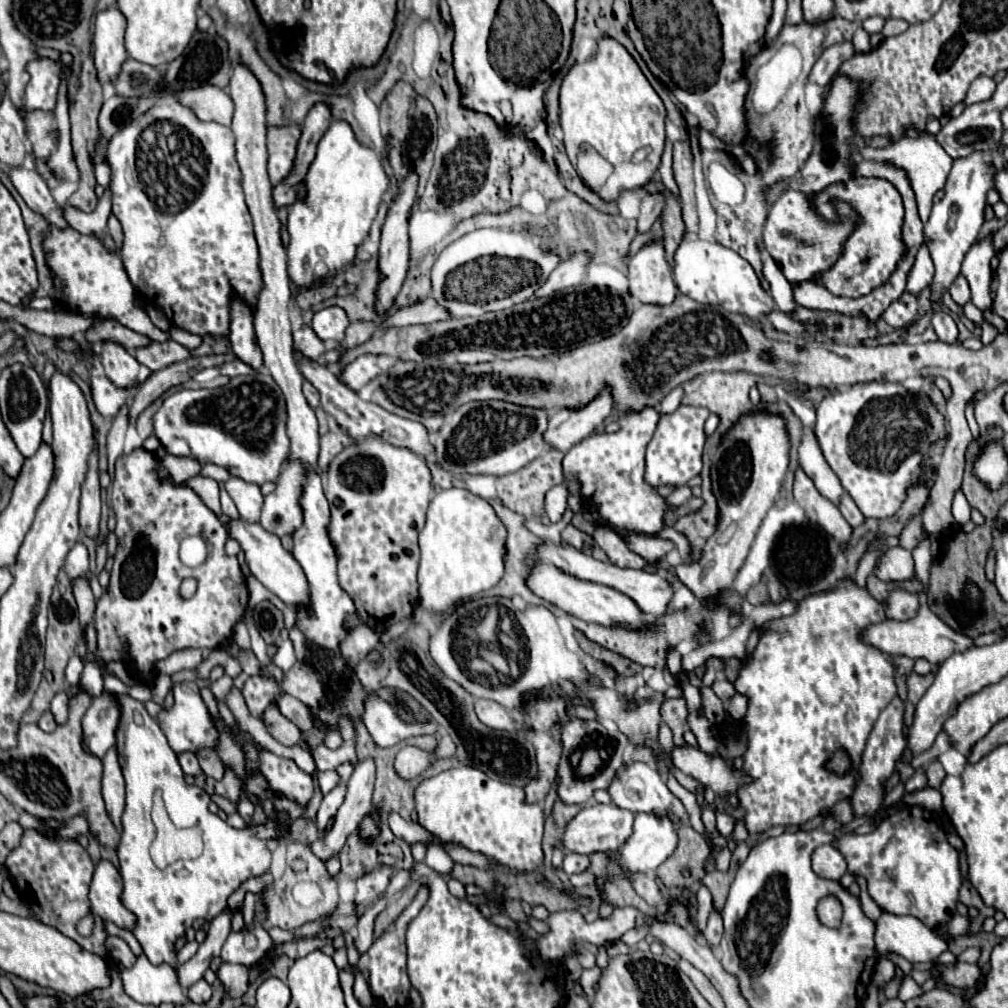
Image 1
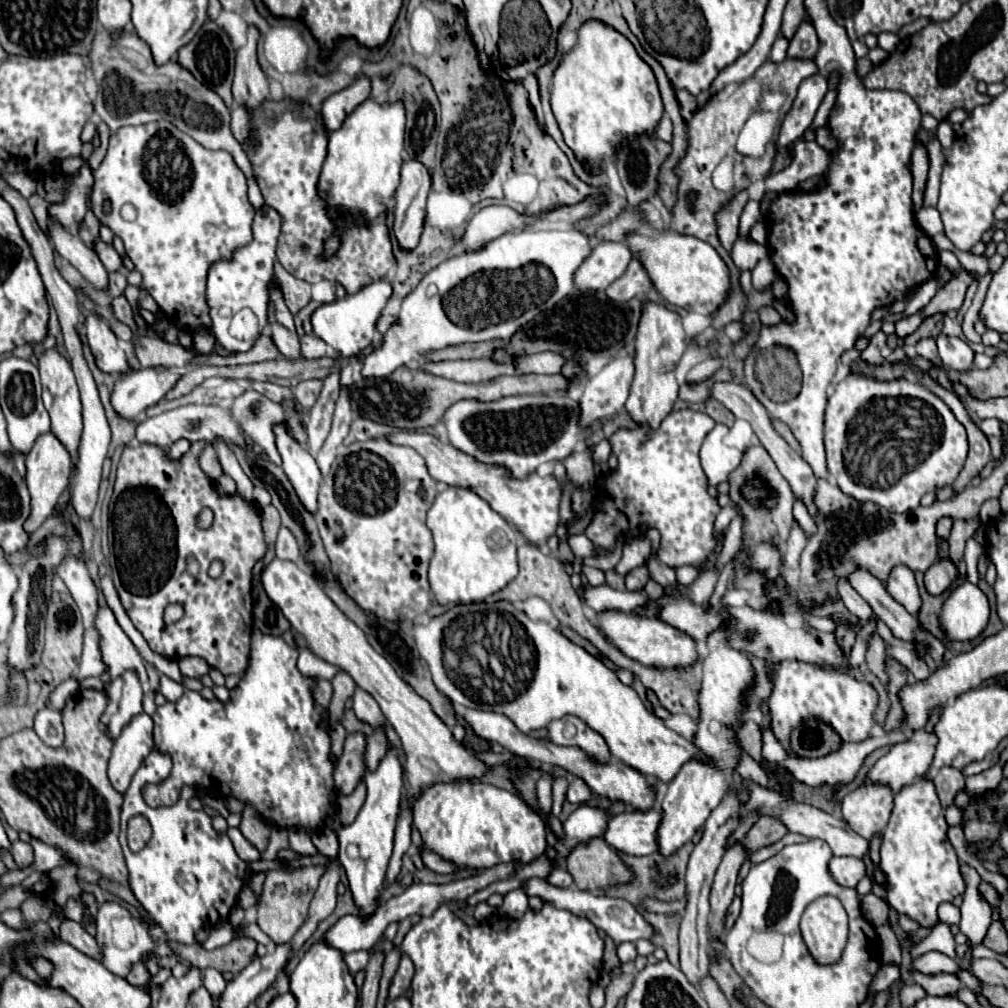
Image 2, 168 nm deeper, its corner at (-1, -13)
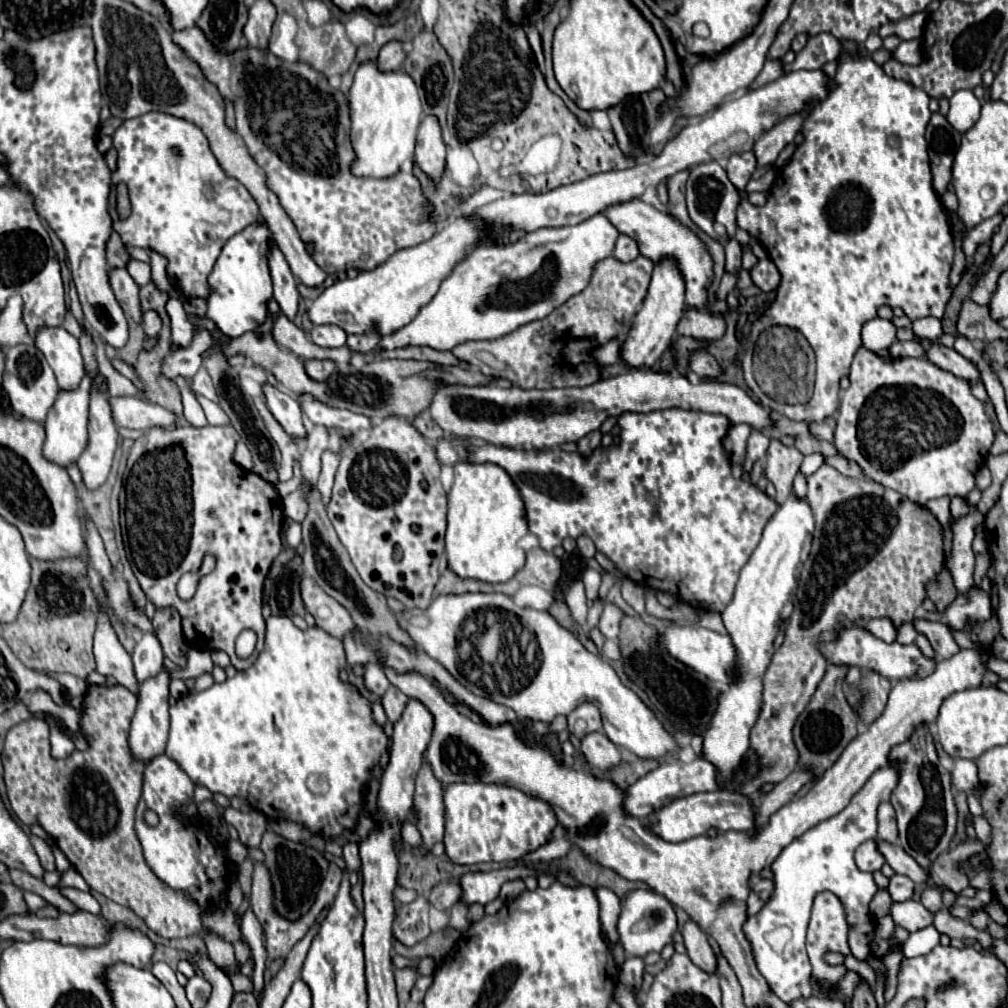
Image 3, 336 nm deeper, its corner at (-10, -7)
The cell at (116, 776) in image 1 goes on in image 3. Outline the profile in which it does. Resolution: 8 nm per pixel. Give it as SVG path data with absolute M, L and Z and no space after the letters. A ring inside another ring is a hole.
M162 668L160 674L148 678L140 686L140 698L138 698L138 710L132 718L132 728L130 728L130 748L132 754L140 760L150 760L152 756L164 754L166 748L166 738L168 738L168 686L170 686L170 670Z

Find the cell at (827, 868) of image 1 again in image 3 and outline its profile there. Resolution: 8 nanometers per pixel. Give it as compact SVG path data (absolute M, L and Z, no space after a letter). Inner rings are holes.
M866 840L856 850L856 864L860 870L876 872L884 864L884 856L876 850L876 840Z

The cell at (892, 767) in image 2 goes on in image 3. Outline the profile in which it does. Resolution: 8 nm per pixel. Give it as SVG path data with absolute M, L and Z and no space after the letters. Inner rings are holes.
M894 766L880 768L870 776L864 788L852 796L852 800L844 810L820 822L812 830L804 832L790 846L786 846L772 864L774 896L758 914L746 920L744 932L752 944L760 974L766 978L772 992L786 1004L800 996L838 998L846 1006L850 1006L852 1002L854 986L860 980L856 972L848 972L840 980L838 990L830 994L822 994L820 992L822 986L810 982L810 962L804 948L808 920L810 920L810 906L814 902L814 896L824 890L832 890L842 904L848 904L848 946L856 958L866 960L866 956L870 954L870 942L874 938L874 924L868 912L868 904L878 892L878 886L872 874L862 872L856 866L854 850L862 842L876 838L876 810L880 802L890 800L896 782L898 782L898 770Z

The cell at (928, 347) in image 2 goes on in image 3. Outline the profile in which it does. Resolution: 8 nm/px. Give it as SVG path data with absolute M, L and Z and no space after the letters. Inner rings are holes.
M926 316L926 318L918 318L912 322L912 330L916 336L924 336L928 340L938 340L940 338L940 320Z

